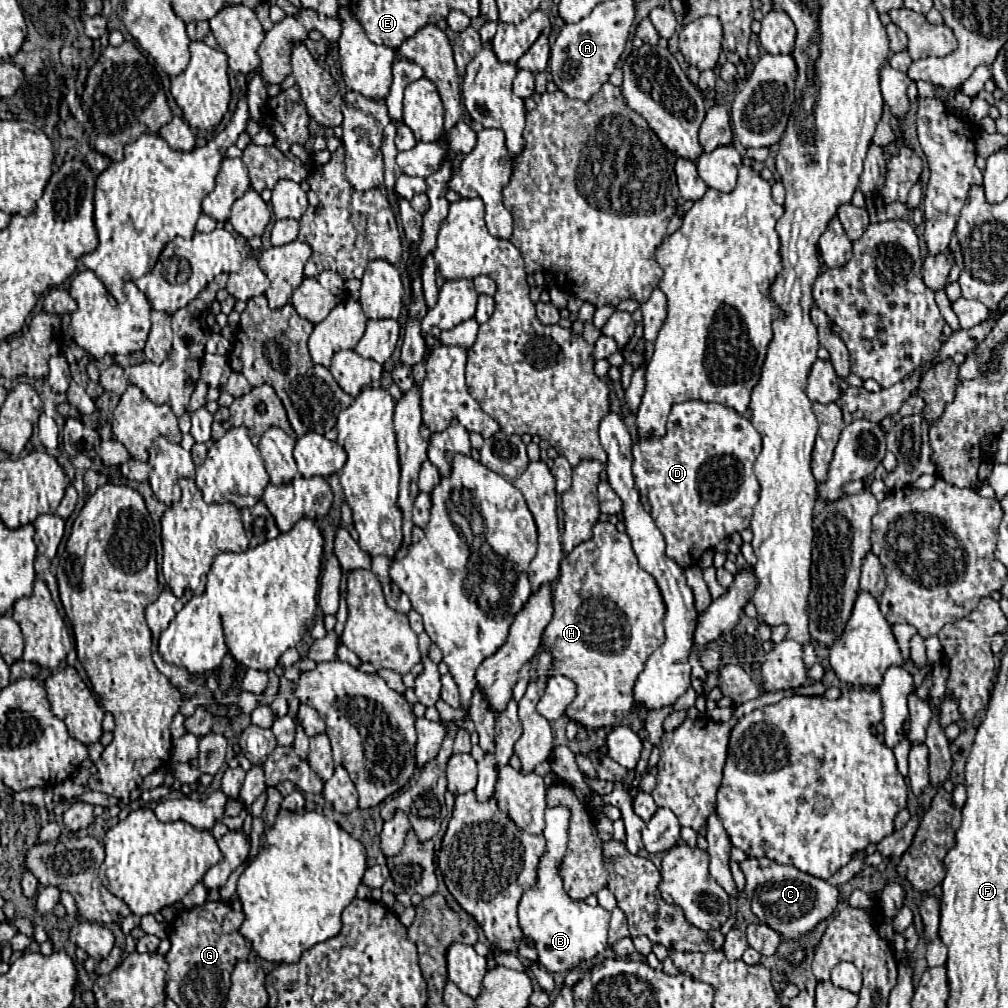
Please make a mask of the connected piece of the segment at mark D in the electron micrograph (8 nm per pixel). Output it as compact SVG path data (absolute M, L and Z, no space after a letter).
M696 400L672 406L664 438L656 438L656 442L636 442L632 446L636 490L648 498L652 520L666 540L666 554L680 566L688 568L698 564L704 550L714 550L732 532L750 528L752 510L760 496L760 484L754 474L754 462L760 450L760 434L744 416L726 406Z

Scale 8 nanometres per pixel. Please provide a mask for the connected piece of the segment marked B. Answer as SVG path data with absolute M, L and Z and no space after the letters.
M564 806L546 808L546 828L544 838L548 852L540 860L538 870L538 884L536 888L524 892L520 906L518 906L518 918L520 928L524 934L534 940L538 950L538 962L548 972L566 972L574 966L578 966L584 960L590 960L598 954L602 954L608 948L608 924L610 924L610 912L606 912L602 906L588 906L586 902L572 902L562 888L558 866L566 852L568 842L568 810Z

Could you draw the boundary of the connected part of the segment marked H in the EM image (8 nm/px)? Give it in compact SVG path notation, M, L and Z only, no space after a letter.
M598 522L594 536L578 544L560 564L560 578L552 592L554 616L544 630L544 646L552 650L554 672L576 684L576 698L566 714L586 728L612 728L632 710L632 686L648 656L664 644L664 600L654 578L640 568L626 532L618 532L610 522Z

